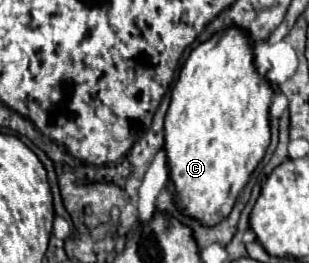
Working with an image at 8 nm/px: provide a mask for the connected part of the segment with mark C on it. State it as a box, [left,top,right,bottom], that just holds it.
[165,28,273,226]

